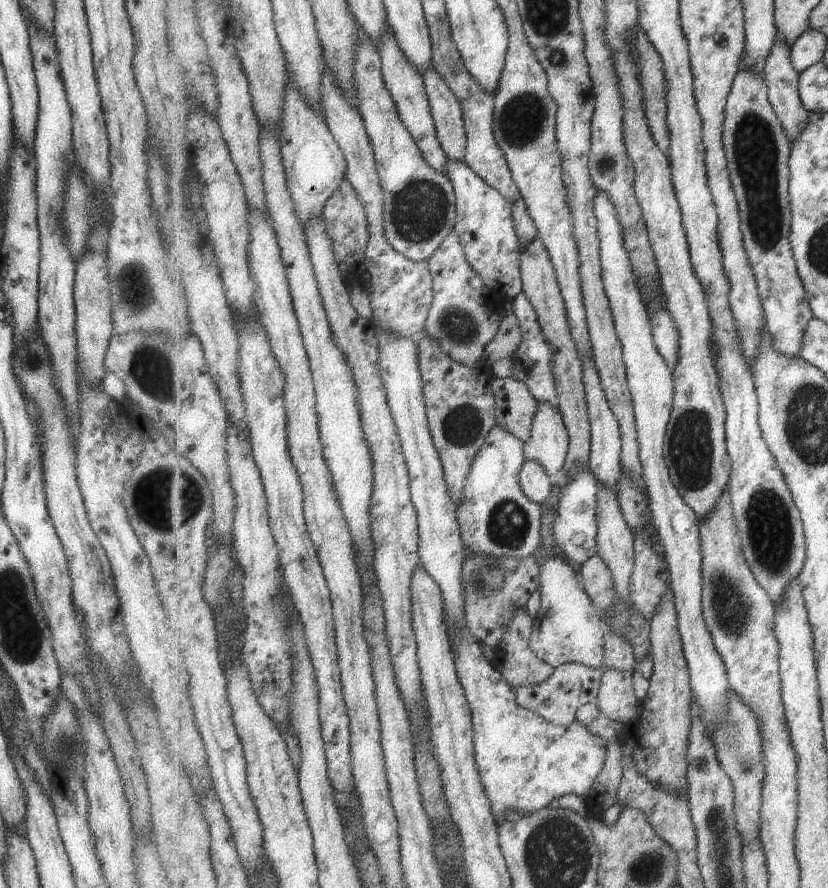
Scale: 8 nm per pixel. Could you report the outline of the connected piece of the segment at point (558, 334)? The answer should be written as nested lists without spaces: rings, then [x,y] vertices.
[[[522,198],[516,200],[512,205],[512,211],[514,212],[515,228],[521,244],[524,293],[535,307],[543,332],[546,333],[546,337],[554,349],[554,371],[560,394],[558,408],[562,412],[567,430],[570,433],[570,452],[563,473],[567,477],[574,477],[588,466],[592,449],[592,430],[590,416],[588,415],[586,384],[584,383],[584,364],[579,356],[574,338],[571,336],[566,301],[558,283],[558,273],[554,261],[551,260],[546,244],[542,243],[542,236],[539,234],[539,229],[528,211],[527,203]]]

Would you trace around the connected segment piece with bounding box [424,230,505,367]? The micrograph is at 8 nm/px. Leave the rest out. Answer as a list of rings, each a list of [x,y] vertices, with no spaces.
[[[455,230],[450,232],[428,263],[434,280],[435,298],[425,334],[438,341],[442,351],[459,364],[471,367],[484,364],[484,352],[502,325],[505,296],[492,293],[482,276],[470,265],[462,240]]]

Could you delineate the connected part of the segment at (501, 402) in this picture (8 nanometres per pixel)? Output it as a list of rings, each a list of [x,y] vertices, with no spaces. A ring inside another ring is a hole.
[[[493,378],[490,383],[496,398],[496,426],[506,428],[526,443],[538,414],[539,402],[534,393],[517,378]]]

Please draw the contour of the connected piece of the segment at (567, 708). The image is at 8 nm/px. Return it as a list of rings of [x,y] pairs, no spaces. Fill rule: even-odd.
[[[567,663],[557,667],[549,680],[538,685],[521,687],[516,690],[517,703],[529,709],[551,724],[568,727],[577,720],[576,714],[581,706],[596,703],[600,693],[605,667],[592,669],[581,663]]]

